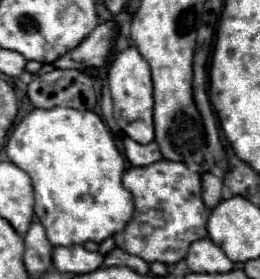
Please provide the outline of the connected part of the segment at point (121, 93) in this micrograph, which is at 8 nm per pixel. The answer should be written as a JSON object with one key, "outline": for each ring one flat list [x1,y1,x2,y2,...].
{"outline":[[129,46,127,50,117,52,113,56,107,82,109,82,109,90,111,90,111,98,113,98,115,120,121,126,121,130,135,142,149,144,155,136,155,130,153,130,153,82,151,82,149,64,143,60,143,56,137,52,135,46]]}

